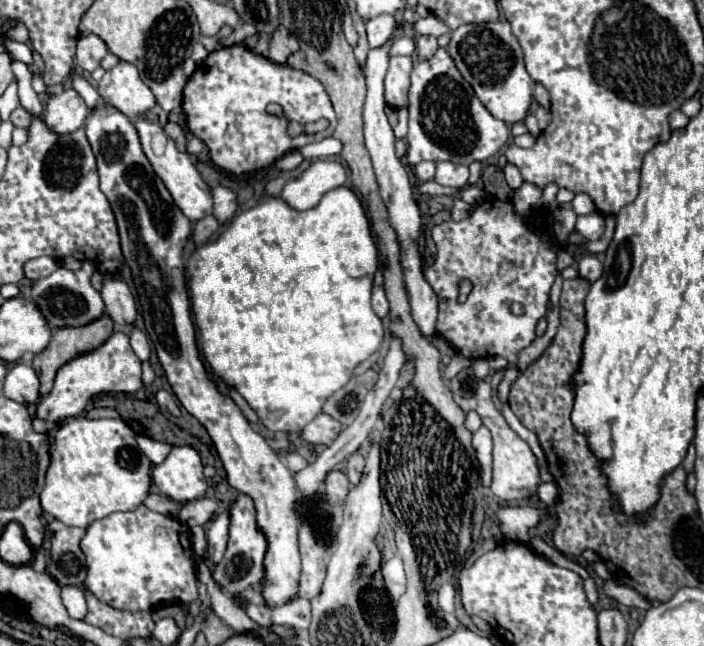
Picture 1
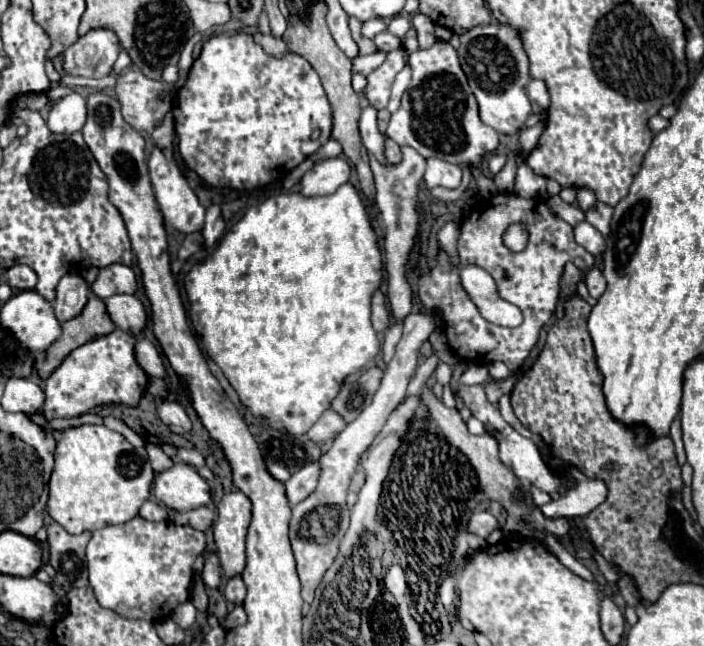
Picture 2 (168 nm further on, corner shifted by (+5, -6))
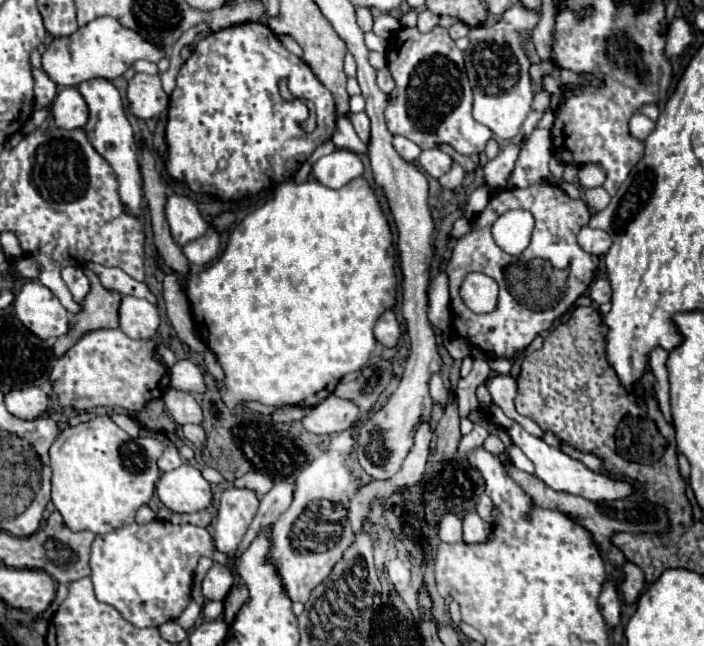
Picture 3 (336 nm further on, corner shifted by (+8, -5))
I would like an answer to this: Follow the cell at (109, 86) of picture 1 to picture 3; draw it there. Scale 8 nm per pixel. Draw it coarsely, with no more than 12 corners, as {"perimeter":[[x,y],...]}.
{"perimeter":[[136,73],[128,83],[132,115],[158,117],[168,95],[156,75]]}

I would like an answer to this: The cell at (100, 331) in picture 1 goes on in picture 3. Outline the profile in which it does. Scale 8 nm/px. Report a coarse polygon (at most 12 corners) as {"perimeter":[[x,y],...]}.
{"perimeter":[[88,271],[92,289],[68,335],[54,343],[64,355],[84,333],[118,327],[122,295],[104,289]]}

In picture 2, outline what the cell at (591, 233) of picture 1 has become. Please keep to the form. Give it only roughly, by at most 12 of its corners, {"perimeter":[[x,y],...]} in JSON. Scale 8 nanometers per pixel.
{"perimeter":[[589,222],[575,226],[575,240],[591,254],[605,250],[605,238]]}

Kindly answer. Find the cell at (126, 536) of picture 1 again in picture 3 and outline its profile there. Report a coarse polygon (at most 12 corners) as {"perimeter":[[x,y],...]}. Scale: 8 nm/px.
{"perimeter":[[154,519],[98,535],[96,597],[136,627],[178,619],[201,557],[194,525]]}

